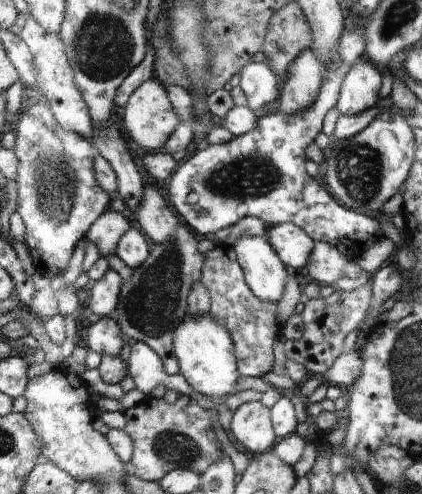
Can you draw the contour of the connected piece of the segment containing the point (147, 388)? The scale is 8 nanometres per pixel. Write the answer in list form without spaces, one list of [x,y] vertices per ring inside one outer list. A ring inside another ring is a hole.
[[[132,342],[131,354],[127,361],[128,374],[134,379],[138,398],[150,396],[158,385],[178,391],[178,395],[195,397],[184,376],[179,372],[168,375],[158,354],[146,343]]]

